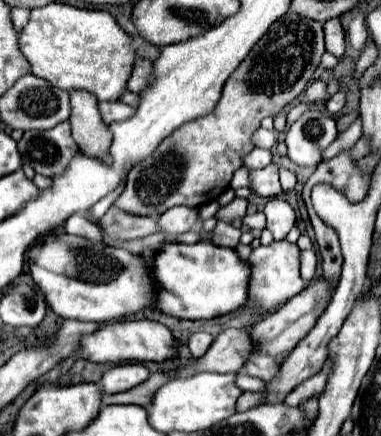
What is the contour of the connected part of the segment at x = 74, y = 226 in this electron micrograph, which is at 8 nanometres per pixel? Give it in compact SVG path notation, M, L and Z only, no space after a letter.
M76 213L72 215L66 223L64 223L64 231L70 233L70 235L82 235L82 237L88 237L88 239L96 239L100 241L102 235L100 235L100 229L90 223L82 213Z

